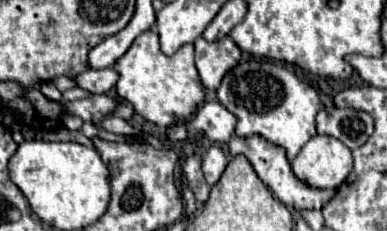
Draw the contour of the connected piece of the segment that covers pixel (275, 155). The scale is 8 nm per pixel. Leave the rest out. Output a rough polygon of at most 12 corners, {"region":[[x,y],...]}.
{"region":[[232,136],[274,196],[296,210],[320,210],[334,190],[300,182],[282,148],[262,136]]}

